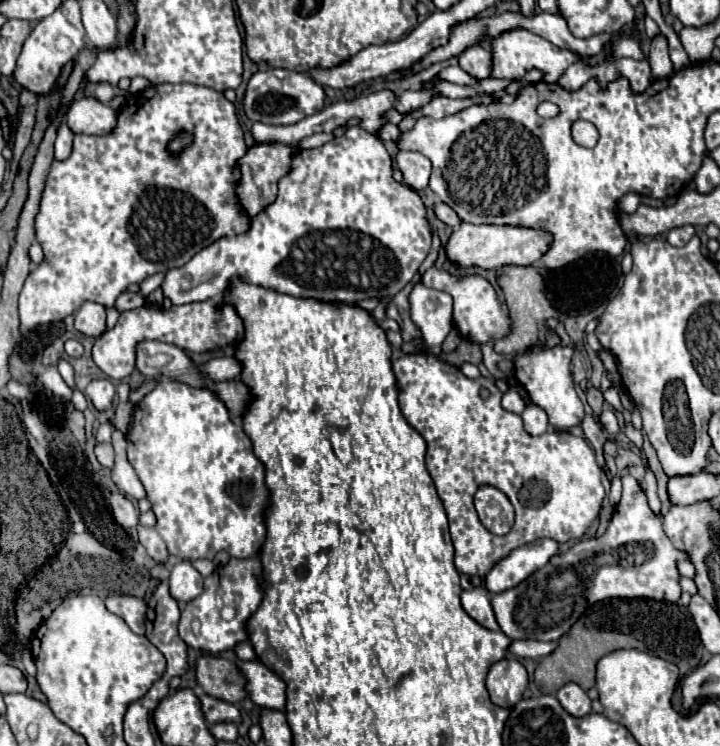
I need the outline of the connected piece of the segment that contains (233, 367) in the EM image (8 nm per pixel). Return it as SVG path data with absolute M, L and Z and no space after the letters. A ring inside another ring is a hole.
M216 357L208 363L204 363L200 367L210 381L228 381L228 379L236 379L238 373L242 373L242 365L238 365L238 361L234 361L232 357Z

